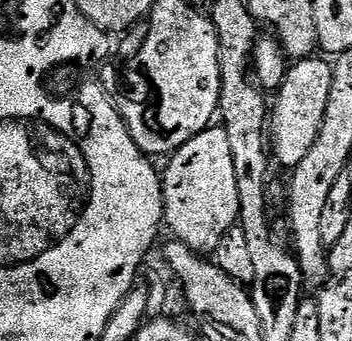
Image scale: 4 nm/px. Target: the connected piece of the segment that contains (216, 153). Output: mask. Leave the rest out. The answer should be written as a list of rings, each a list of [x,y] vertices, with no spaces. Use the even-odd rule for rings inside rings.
[[[212,125],[206,127],[201,133],[197,133],[189,141],[185,141],[185,145],[181,145],[181,149],[177,149],[174,155],[166,160],[167,168],[162,168],[161,178],[163,180],[163,221],[166,230],[171,230],[178,242],[184,243],[193,252],[204,257],[210,256],[216,249],[217,245],[221,245],[221,237],[225,237],[225,233],[229,233],[231,227],[236,226],[239,221],[239,202],[237,201],[237,169],[233,169],[233,149],[229,149],[229,133],[225,133],[222,125]]]

